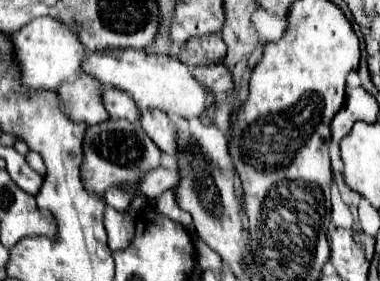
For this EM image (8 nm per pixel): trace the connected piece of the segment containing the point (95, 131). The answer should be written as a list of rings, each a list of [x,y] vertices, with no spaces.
[[[108,119],[88,127],[84,133],[82,153],[84,159],[80,165],[80,175],[84,187],[92,195],[104,195],[106,189],[114,185],[134,185],[146,171],[160,165],[160,149],[152,143],[152,139],[148,139],[140,125],[124,119]]]

